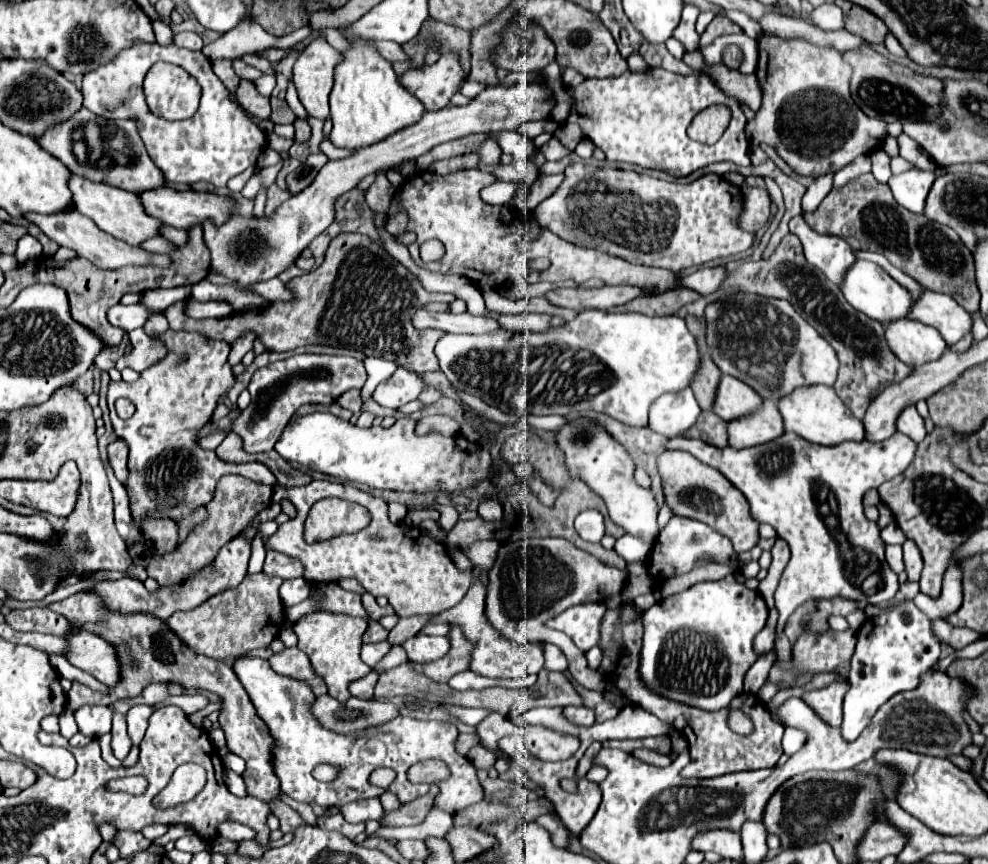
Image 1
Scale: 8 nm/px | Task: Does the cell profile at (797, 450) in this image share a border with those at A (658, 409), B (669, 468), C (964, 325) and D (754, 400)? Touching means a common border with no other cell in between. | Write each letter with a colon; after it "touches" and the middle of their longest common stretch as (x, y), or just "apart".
A: touches (677, 437)
B: touches (723, 475)
C: apart
D: apart

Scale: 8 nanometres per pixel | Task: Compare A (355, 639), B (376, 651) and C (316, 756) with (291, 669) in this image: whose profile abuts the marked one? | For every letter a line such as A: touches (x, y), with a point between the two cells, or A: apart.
A: touches (312, 667)
B: apart
C: touches (292, 677)

